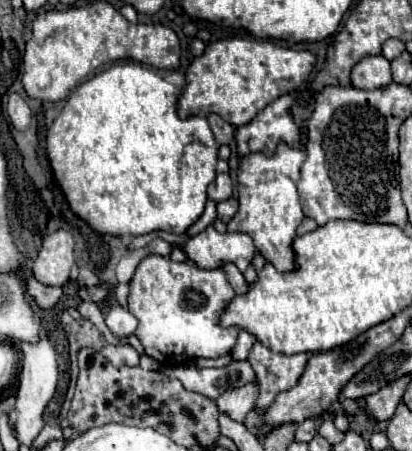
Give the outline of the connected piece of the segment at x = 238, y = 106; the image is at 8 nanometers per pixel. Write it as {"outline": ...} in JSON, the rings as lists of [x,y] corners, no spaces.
{"outline":[[[228,38],[208,44],[204,54],[186,68],[186,86],[178,98],[178,116],[218,114],[232,126],[248,124],[264,106],[282,96],[286,80],[292,90],[300,88],[312,72],[316,58],[310,52],[282,48],[270,40]]]}

